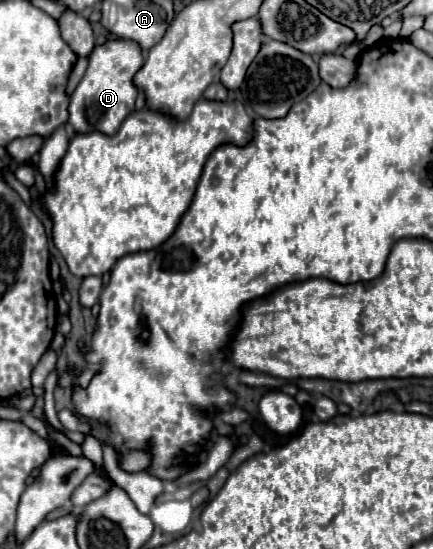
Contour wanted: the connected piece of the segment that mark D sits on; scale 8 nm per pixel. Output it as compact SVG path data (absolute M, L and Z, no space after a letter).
M108 40L102 46L96 46L88 70L80 84L76 86L70 106L68 106L68 122L76 134L86 134L86 132L102 132L102 134L116 134L122 120L132 112L134 100L136 100L136 86L132 84L134 74L140 70L144 64L144 58L140 54L140 46L132 40Z

